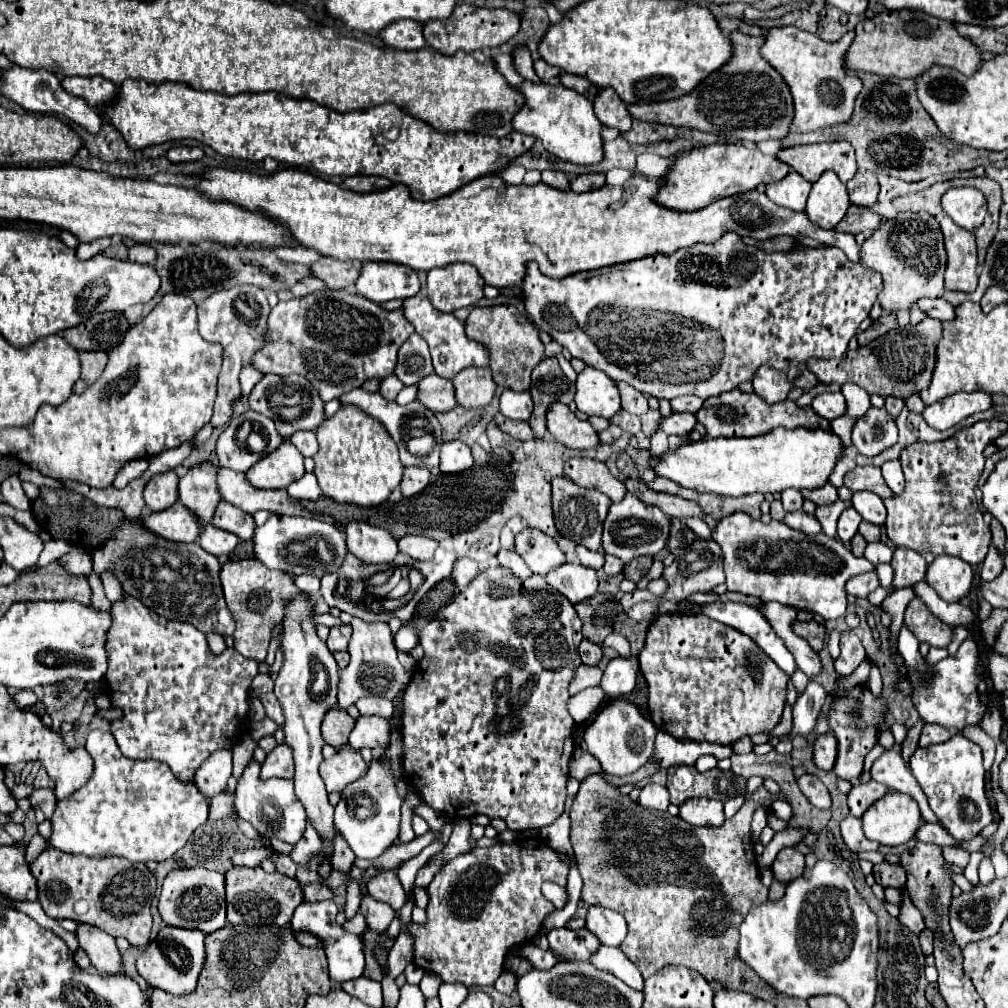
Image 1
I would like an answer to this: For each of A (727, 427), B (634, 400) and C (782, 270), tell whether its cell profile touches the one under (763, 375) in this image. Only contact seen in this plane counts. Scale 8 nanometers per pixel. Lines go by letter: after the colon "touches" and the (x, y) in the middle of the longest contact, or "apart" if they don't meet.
A: touches (766, 401)
B: apart
C: touches (768, 366)

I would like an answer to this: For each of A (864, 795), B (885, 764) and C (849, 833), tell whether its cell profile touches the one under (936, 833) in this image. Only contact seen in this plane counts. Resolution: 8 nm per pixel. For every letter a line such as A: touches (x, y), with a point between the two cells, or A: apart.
A: apart
B: touches (932, 822)
C: apart

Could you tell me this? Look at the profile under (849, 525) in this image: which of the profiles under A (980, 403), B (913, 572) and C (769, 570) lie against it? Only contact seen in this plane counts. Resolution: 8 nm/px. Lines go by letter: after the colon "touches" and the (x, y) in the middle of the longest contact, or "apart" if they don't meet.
A: apart
B: apart
C: touches (842, 541)

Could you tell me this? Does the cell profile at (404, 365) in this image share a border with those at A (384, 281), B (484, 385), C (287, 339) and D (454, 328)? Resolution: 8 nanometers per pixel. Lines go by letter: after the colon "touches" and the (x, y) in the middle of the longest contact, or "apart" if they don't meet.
A: apart
B: apart
C: touches (398, 351)
D: touches (428, 348)

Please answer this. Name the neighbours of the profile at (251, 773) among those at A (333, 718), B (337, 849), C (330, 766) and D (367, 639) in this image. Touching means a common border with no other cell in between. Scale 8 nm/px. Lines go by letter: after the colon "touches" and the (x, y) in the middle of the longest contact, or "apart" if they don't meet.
A: apart
B: apart
C: apart
D: apart

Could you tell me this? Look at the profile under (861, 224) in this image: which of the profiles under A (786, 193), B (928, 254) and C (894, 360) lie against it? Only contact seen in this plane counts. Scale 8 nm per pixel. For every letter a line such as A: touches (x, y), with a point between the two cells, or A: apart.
A: apart
B: touches (875, 228)
C: apart

